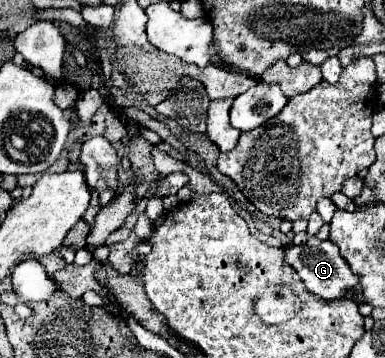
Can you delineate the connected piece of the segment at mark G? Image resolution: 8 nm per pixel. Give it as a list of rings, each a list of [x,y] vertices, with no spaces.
[[[311,236],[307,240],[307,244],[303,246],[289,246],[285,250],[285,262],[295,268],[295,272],[299,274],[299,278],[305,282],[307,290],[315,296],[321,296],[323,300],[335,300],[335,298],[353,298],[357,302],[361,302],[361,298],[357,294],[353,294],[353,286],[357,284],[357,276],[353,276],[353,272],[349,272],[351,268],[347,266],[347,262],[339,256],[339,248],[335,248],[333,242],[329,240],[319,240],[315,236]]]

